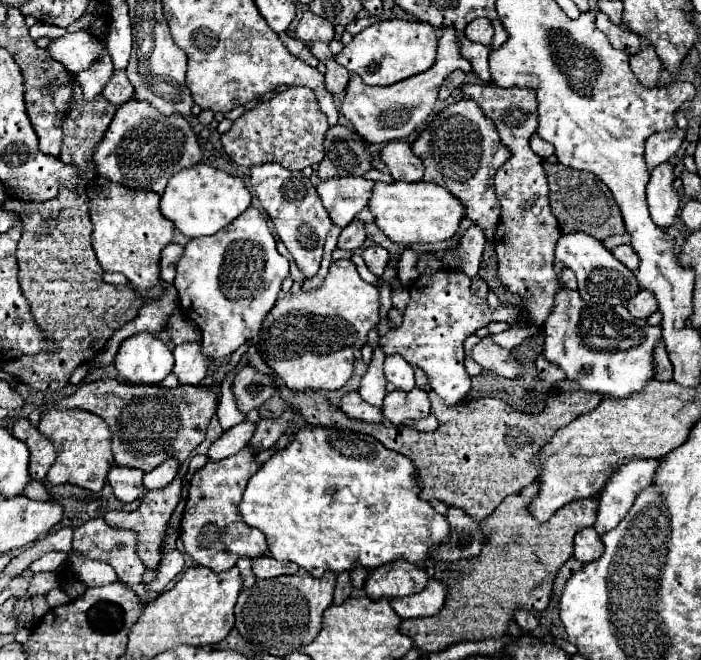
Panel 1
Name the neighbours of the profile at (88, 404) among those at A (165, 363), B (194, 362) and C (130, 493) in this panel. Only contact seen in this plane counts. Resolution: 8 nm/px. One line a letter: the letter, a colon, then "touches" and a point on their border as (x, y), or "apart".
A: touches (136, 384)
B: touches (189, 384)
C: touches (130, 467)

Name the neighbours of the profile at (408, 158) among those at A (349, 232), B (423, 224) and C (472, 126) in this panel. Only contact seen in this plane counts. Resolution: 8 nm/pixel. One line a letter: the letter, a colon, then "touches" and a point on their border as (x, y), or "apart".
A: apart
B: touches (406, 181)
C: touches (419, 159)

